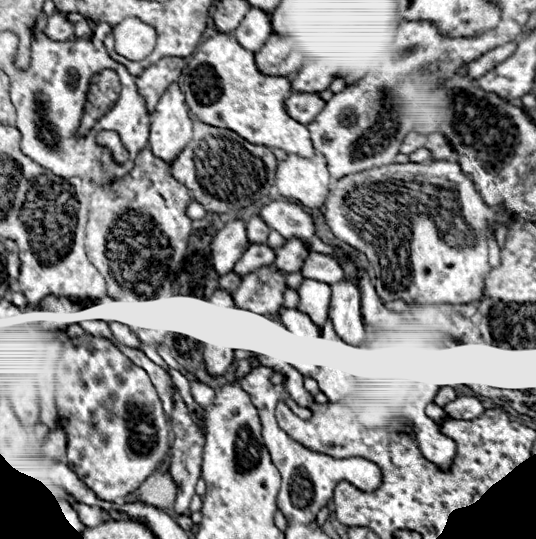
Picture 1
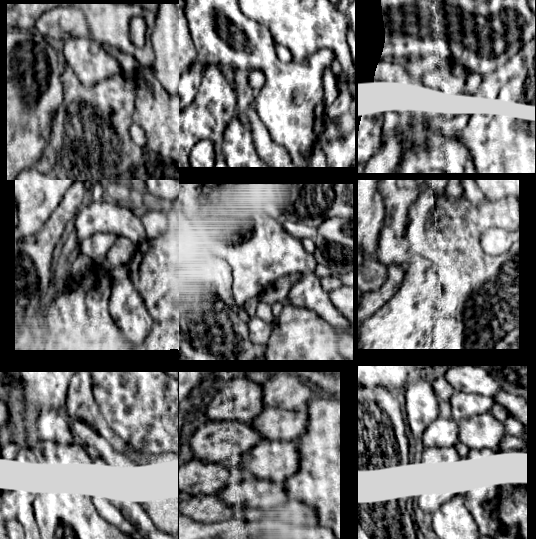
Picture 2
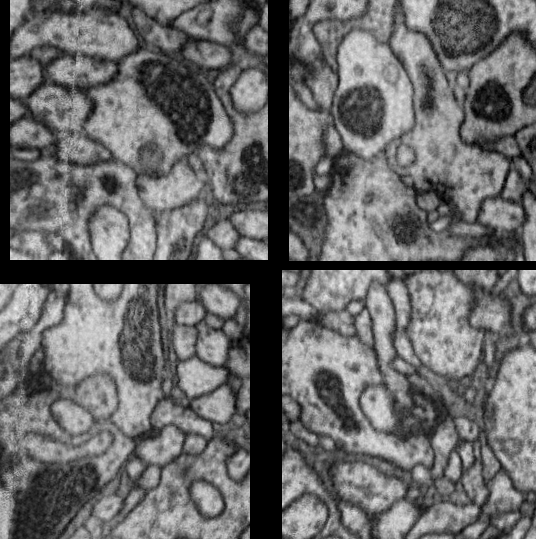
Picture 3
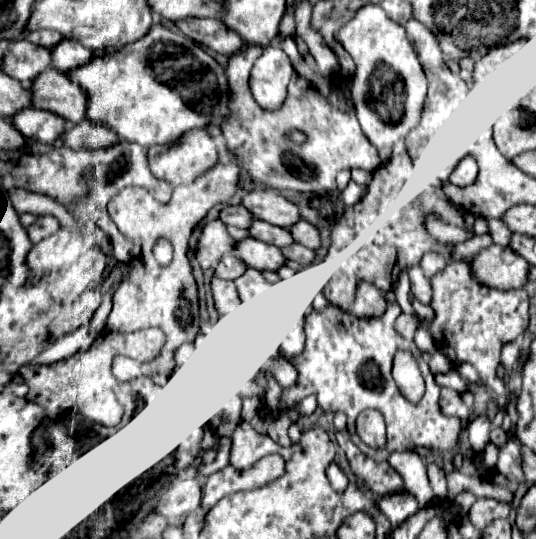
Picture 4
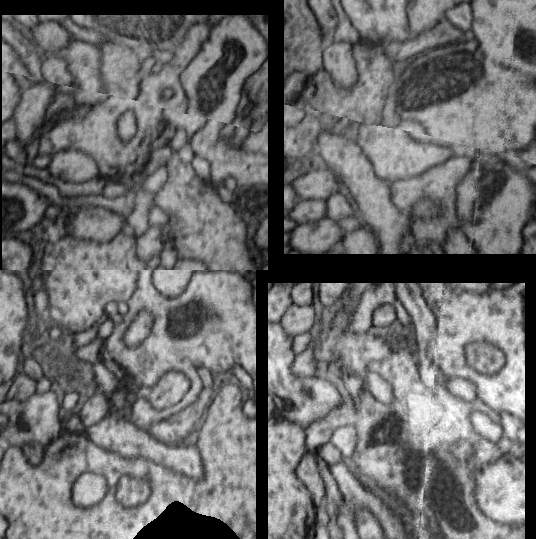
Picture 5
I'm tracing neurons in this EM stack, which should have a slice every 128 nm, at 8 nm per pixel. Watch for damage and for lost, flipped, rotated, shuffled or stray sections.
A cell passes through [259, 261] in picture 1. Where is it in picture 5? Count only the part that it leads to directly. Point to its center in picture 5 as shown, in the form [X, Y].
[306, 211]

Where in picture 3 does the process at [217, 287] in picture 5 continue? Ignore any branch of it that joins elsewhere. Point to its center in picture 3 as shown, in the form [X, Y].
[326, 372]

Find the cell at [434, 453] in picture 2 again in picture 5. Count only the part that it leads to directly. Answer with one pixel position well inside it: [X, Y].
[299, 318]

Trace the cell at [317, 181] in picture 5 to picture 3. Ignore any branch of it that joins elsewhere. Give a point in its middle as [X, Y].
[259, 225]

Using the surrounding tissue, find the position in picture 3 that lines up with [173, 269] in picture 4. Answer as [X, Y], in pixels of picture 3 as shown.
[122, 313]

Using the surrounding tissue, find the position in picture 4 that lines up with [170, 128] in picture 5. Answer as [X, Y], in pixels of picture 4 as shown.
[402, 140]

